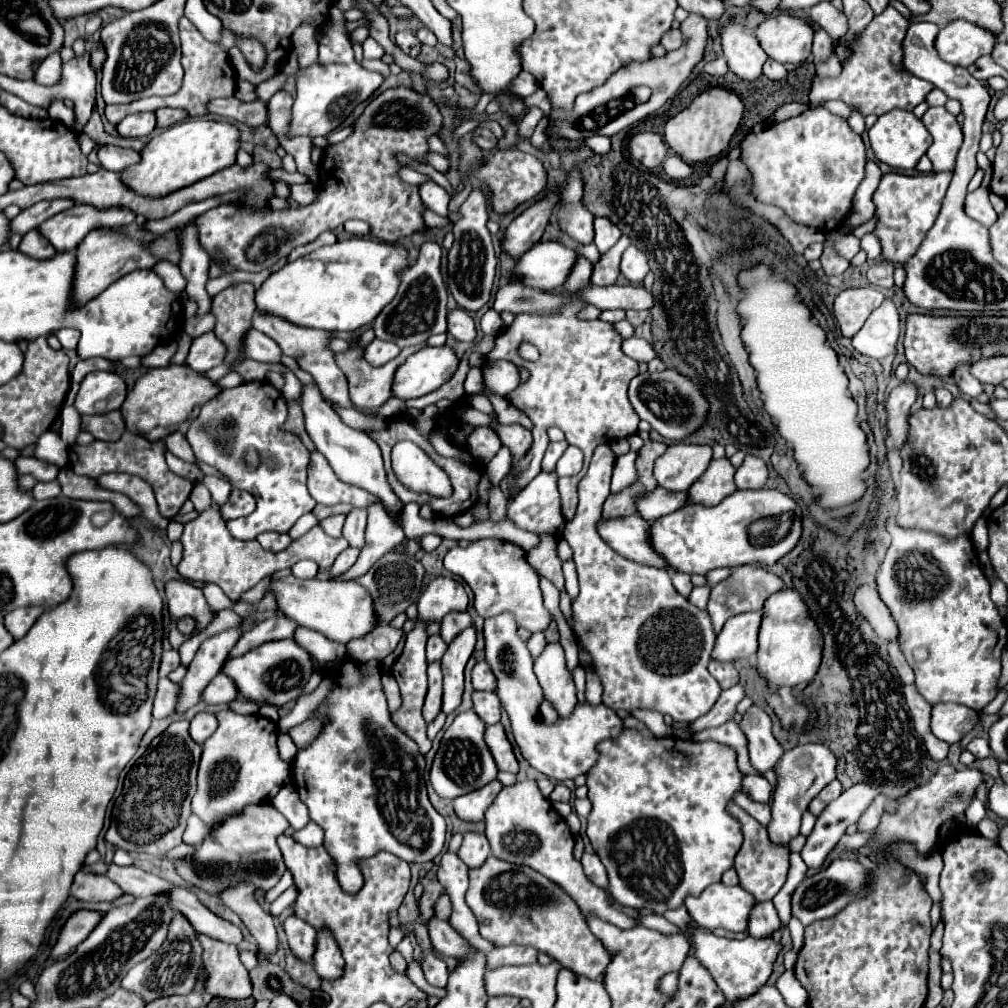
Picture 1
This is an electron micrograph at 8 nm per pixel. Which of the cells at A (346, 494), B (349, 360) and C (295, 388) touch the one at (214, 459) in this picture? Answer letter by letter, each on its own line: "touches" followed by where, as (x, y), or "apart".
A: touches (306, 480)
B: apart
C: touches (283, 396)

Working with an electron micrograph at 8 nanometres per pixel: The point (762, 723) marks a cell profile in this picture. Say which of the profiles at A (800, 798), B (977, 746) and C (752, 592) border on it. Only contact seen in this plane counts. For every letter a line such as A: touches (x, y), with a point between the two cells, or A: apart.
A: touches (778, 760)
B: apart
C: apart

